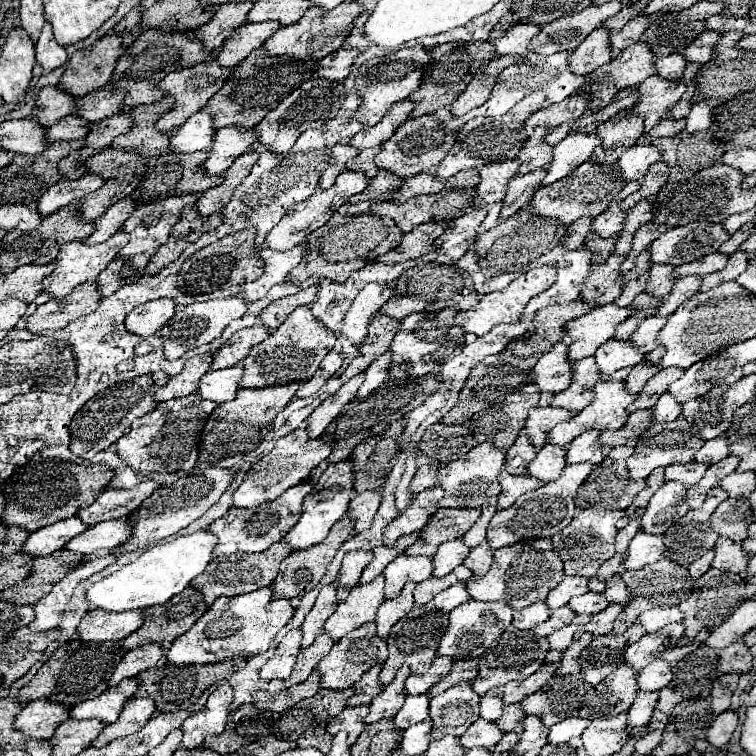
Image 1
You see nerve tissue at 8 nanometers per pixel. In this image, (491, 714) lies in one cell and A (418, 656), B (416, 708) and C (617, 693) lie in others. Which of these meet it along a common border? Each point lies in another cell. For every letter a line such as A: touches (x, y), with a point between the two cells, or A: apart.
A: apart
B: apart
C: apart

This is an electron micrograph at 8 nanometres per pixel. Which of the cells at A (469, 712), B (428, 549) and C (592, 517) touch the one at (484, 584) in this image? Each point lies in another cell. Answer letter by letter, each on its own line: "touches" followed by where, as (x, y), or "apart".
A: apart
B: apart
C: touches (559, 555)

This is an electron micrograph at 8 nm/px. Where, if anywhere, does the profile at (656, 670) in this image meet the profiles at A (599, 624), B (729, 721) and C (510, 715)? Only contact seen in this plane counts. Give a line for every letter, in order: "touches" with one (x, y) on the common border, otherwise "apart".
A: apart
B: apart
C: apart

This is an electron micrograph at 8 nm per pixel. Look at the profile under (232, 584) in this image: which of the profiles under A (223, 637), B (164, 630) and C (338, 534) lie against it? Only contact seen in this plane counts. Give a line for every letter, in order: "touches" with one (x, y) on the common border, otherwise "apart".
A: touches (239, 594)
B: touches (201, 594)
C: touches (279, 565)

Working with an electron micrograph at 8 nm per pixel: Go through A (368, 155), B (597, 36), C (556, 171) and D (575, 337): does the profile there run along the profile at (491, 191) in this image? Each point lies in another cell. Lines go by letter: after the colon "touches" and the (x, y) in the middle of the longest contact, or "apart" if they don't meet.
A: apart
B: apart
C: apart
D: apart

